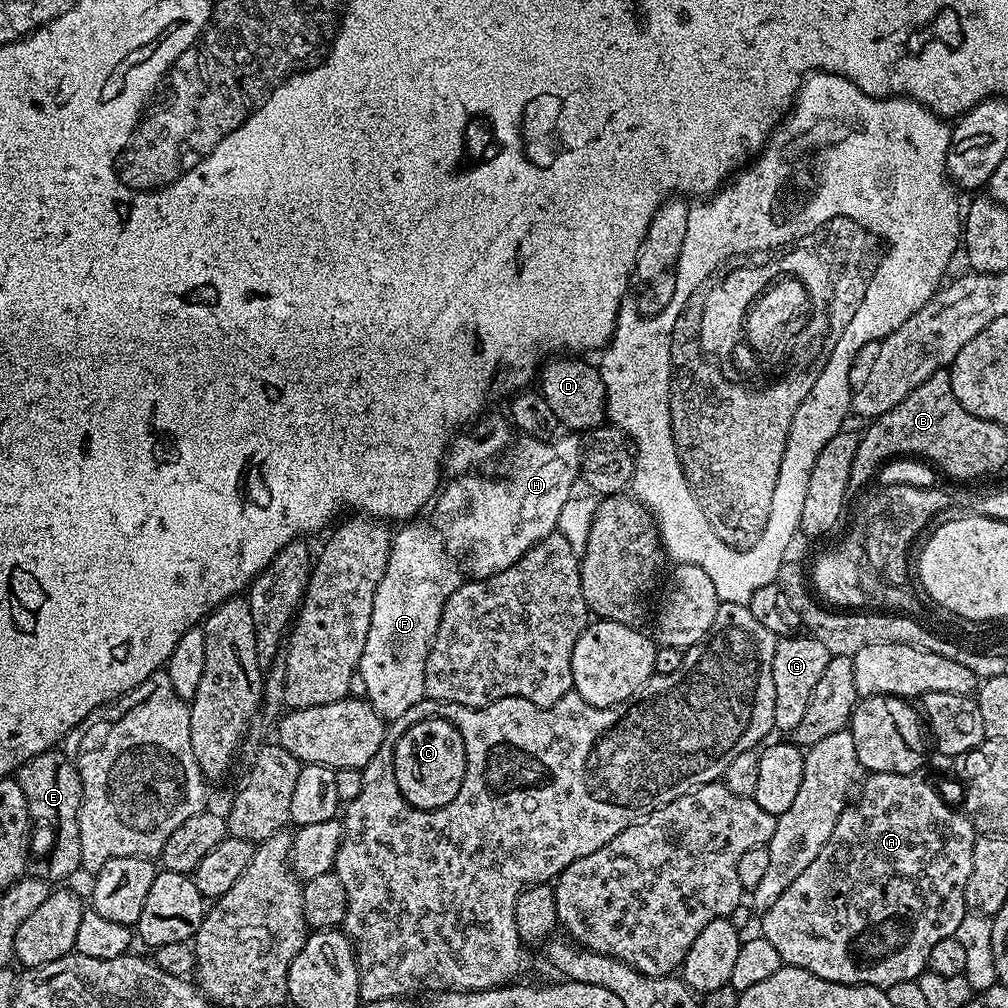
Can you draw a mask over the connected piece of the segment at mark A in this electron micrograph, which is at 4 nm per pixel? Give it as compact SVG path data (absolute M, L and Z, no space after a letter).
M873 772L867 777L868 781L864 785L861 783L858 788L858 795L852 803L845 807L844 813L838 818L838 826L834 826L834 834L830 834L830 838L826 842L826 846L822 846L822 850L818 850L818 858L814 858L814 862L810 862L810 866L806 866L806 870L802 870L802 874L798 874L798 878L794 878L794 882L790 882L790 886L786 886L786 890L782 890L782 894L778 894L778 900L770 907L763 909L762 916L764 921L761 922L759 931L771 944L778 949L781 961L785 965L793 968L801 968L802 970L810 970L810 974L814 974L818 978L826 978L826 982L838 982L839 984L869 984L875 988L888 989L894 986L894 982L906 982L907 980L915 980L928 967L928 959L930 958L930 950L938 942L942 942L942 938L947 936L955 936L958 930L958 922L962 922L962 918L966 914L966 905L964 903L964 895L966 894L966 882L970 882L970 870L974 866L974 842L978 835L972 823L969 822L967 815L963 811L951 808L942 797L936 793L936 788L932 784L927 784L920 774L882 774L881 772Z

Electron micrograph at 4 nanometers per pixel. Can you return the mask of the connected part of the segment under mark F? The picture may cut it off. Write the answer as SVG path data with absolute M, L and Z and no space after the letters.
M408 522L397 527L400 529L396 528L392 536L392 549L386 562L386 574L382 574L382 582L378 582L378 590L374 594L374 610L370 614L372 636L366 634L358 669L365 682L363 695L372 705L372 709L386 722L398 718L398 714L410 710L410 706L426 699L424 679L428 645L438 630L440 615L448 596L458 586L458 579L450 574L449 566L444 564L446 549L443 543L434 539L433 529L429 525L428 529L426 525L416 523L420 522Z

